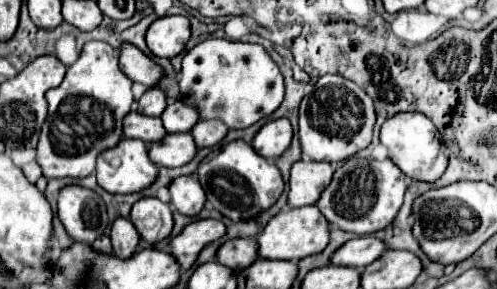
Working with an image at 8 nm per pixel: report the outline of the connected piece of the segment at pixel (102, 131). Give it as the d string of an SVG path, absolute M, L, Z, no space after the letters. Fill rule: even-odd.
M89 41L83 45L83 51L79 59L67 69L67 75L63 83L55 89L49 89L45 93L45 99L49 103L47 119L41 127L39 143L37 143L37 163L43 169L43 175L47 179L81 179L95 171L97 157L115 147L123 139L123 117L131 111L133 105L133 93L131 93L131 79L123 75L119 69L119 55L117 51L105 43L105 41Z

